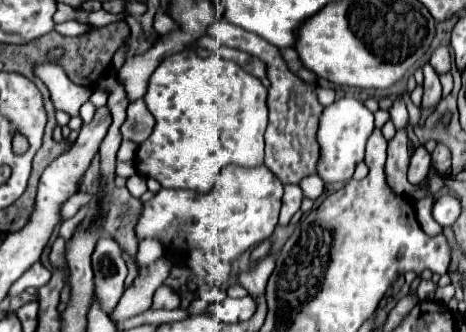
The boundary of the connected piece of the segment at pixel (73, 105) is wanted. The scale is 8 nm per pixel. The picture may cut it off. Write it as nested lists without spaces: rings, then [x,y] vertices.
[[[39,62],[34,69],[43,84],[51,92],[53,106],[57,110],[65,110],[69,116],[77,116],[81,106],[89,100],[93,89],[71,82],[65,70],[55,62]]]

